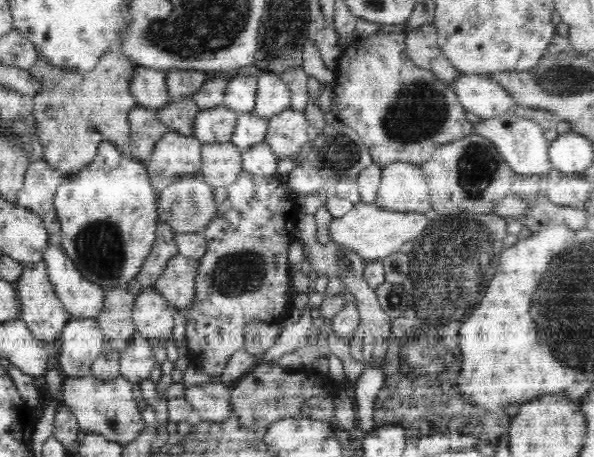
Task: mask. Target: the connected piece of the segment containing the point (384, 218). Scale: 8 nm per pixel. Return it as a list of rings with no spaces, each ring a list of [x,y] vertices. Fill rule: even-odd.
[[[375,203],[356,204],[346,215],[333,218],[329,225],[329,236],[340,248],[356,252],[364,261],[382,260],[400,252],[404,243],[420,235],[429,224],[432,214],[395,212],[379,208]]]

